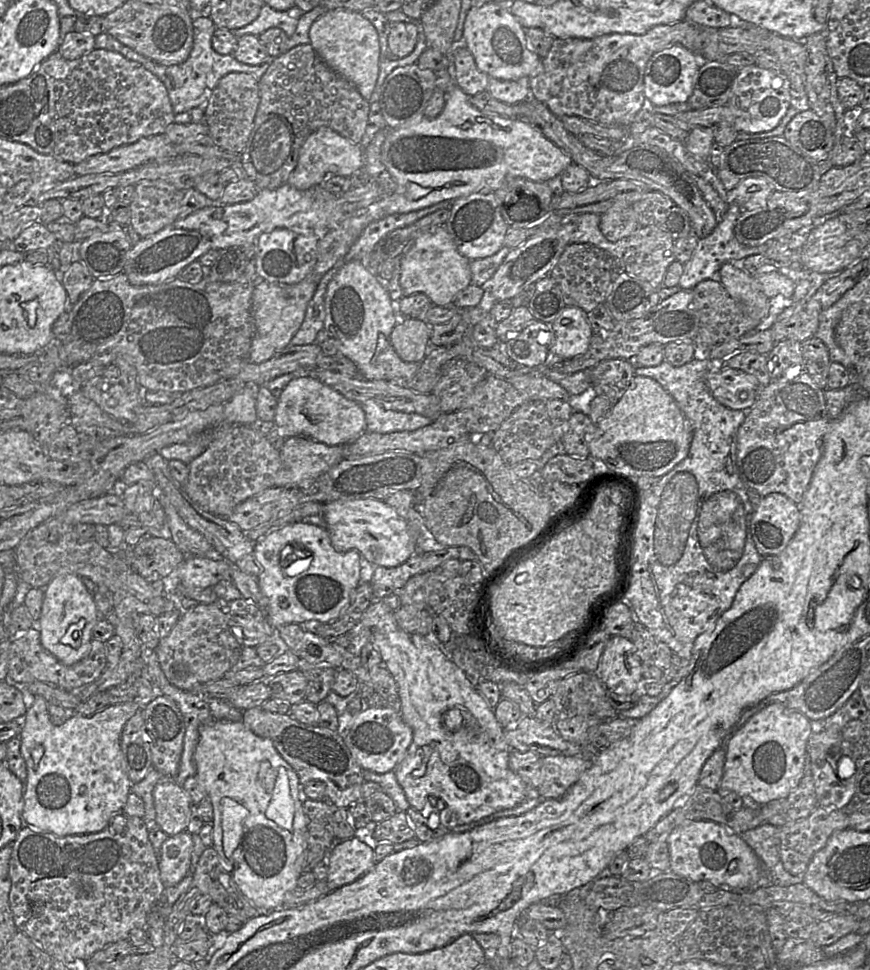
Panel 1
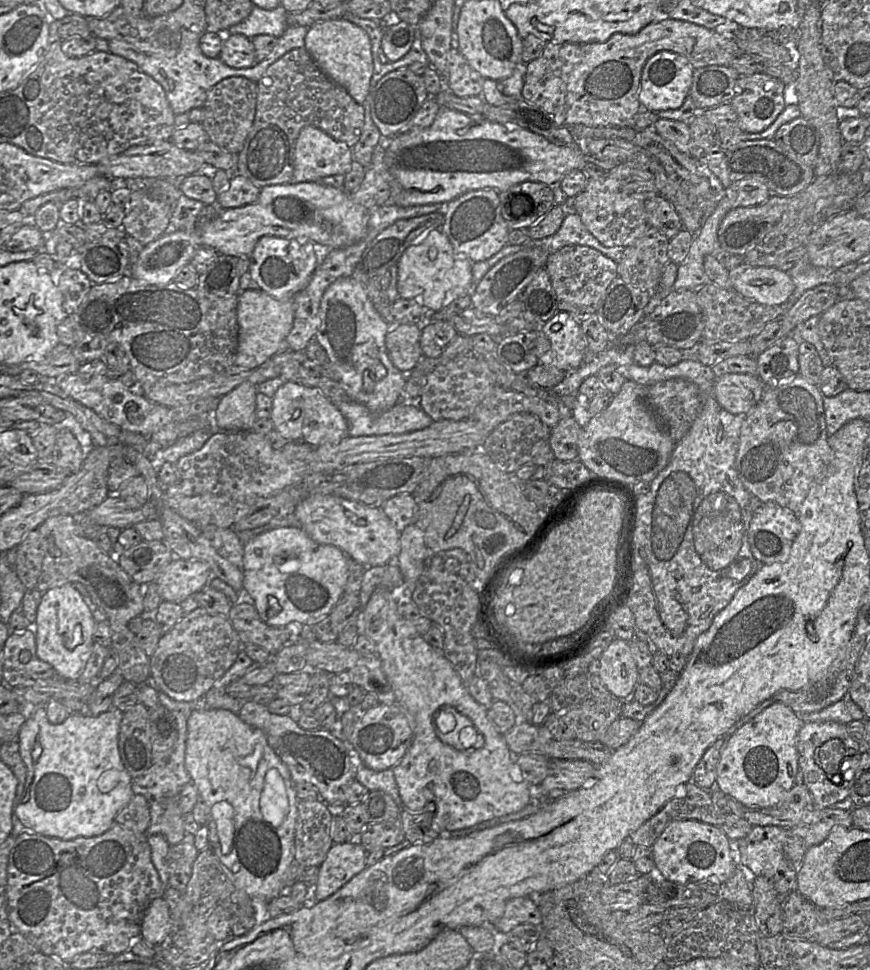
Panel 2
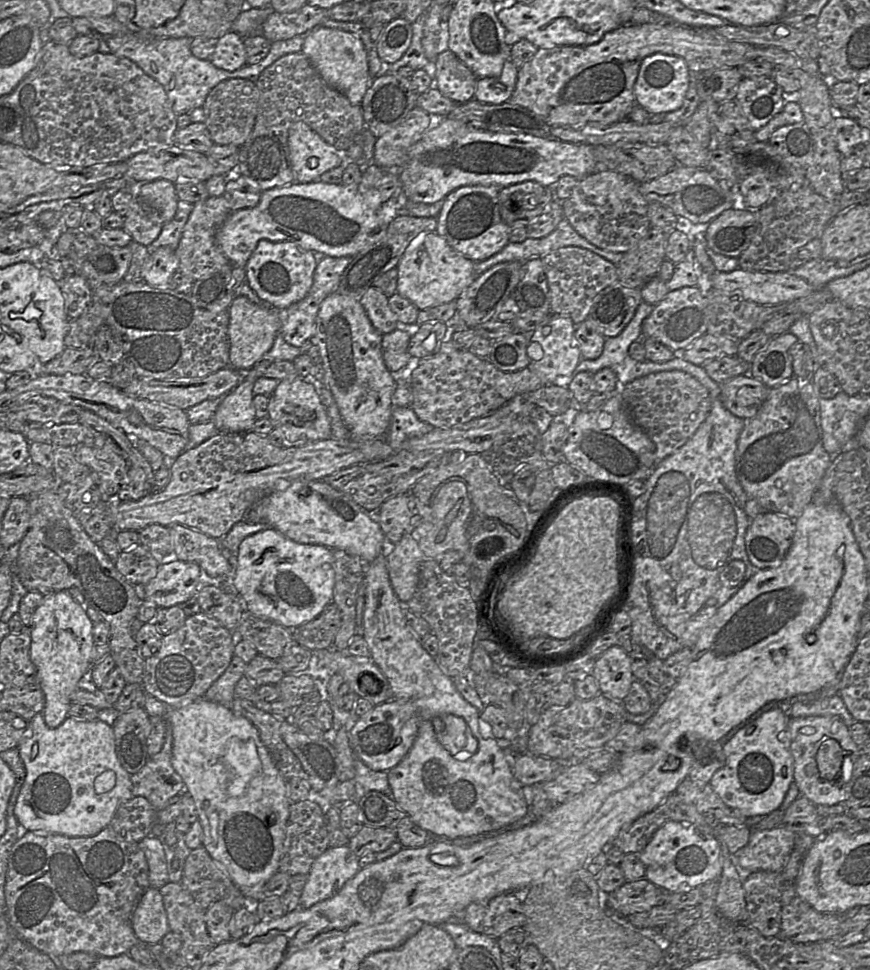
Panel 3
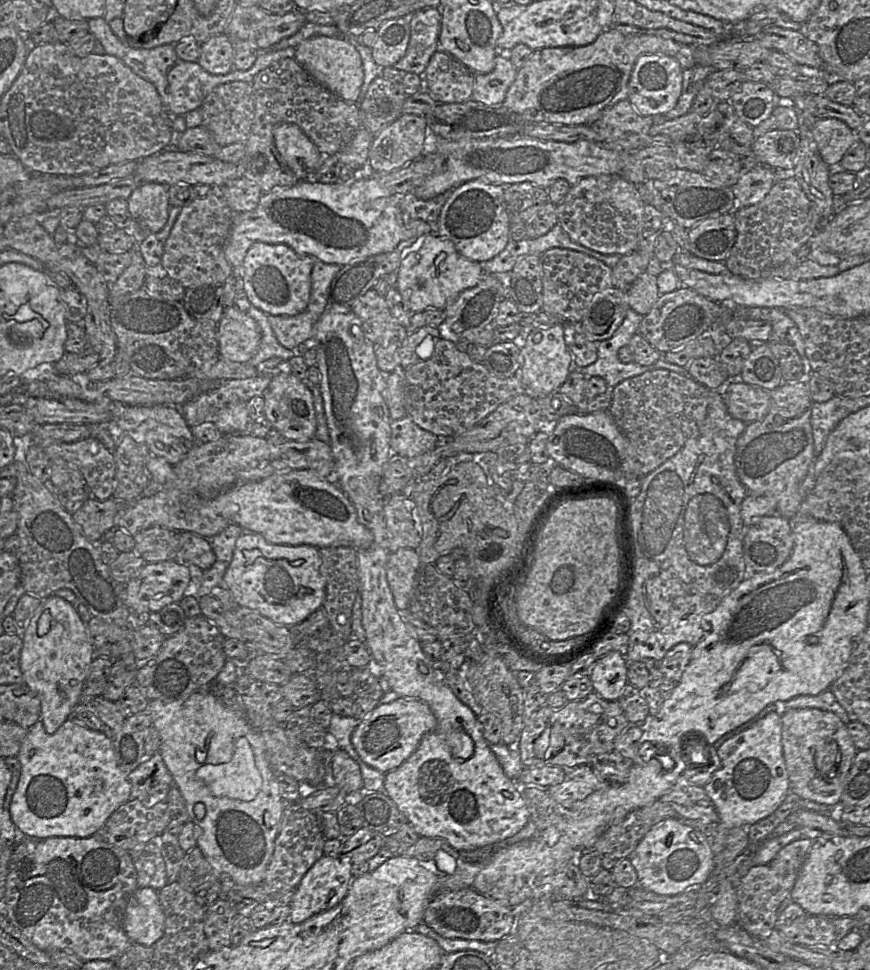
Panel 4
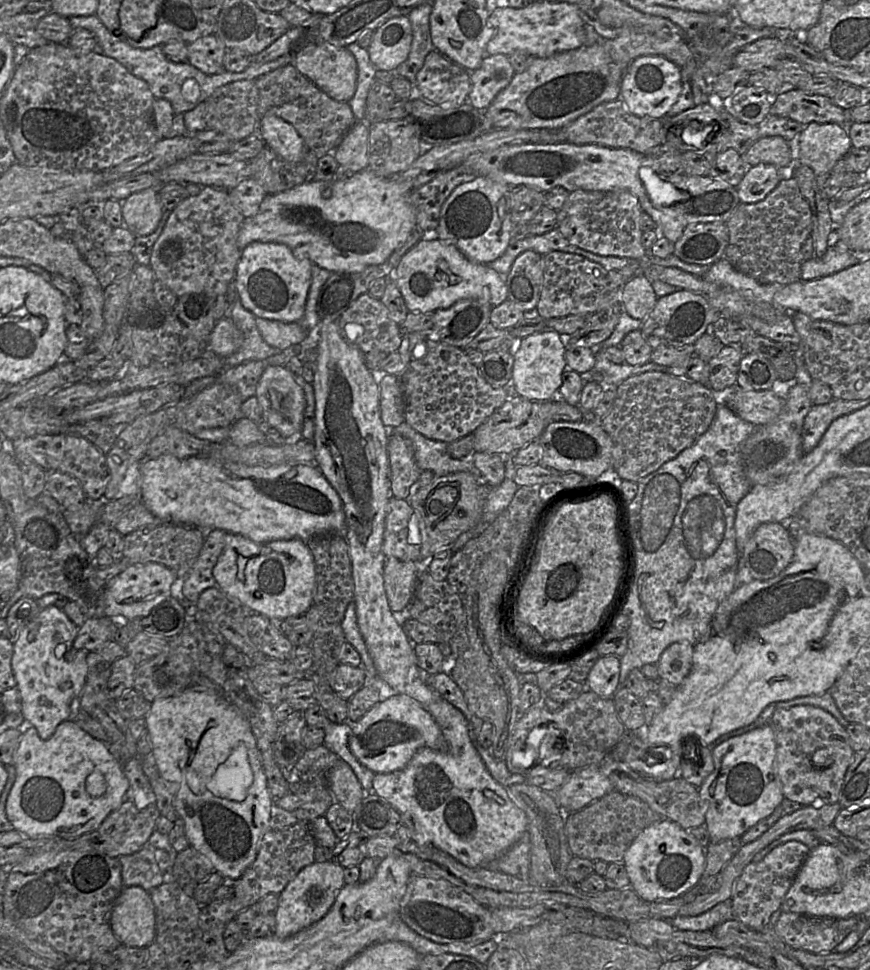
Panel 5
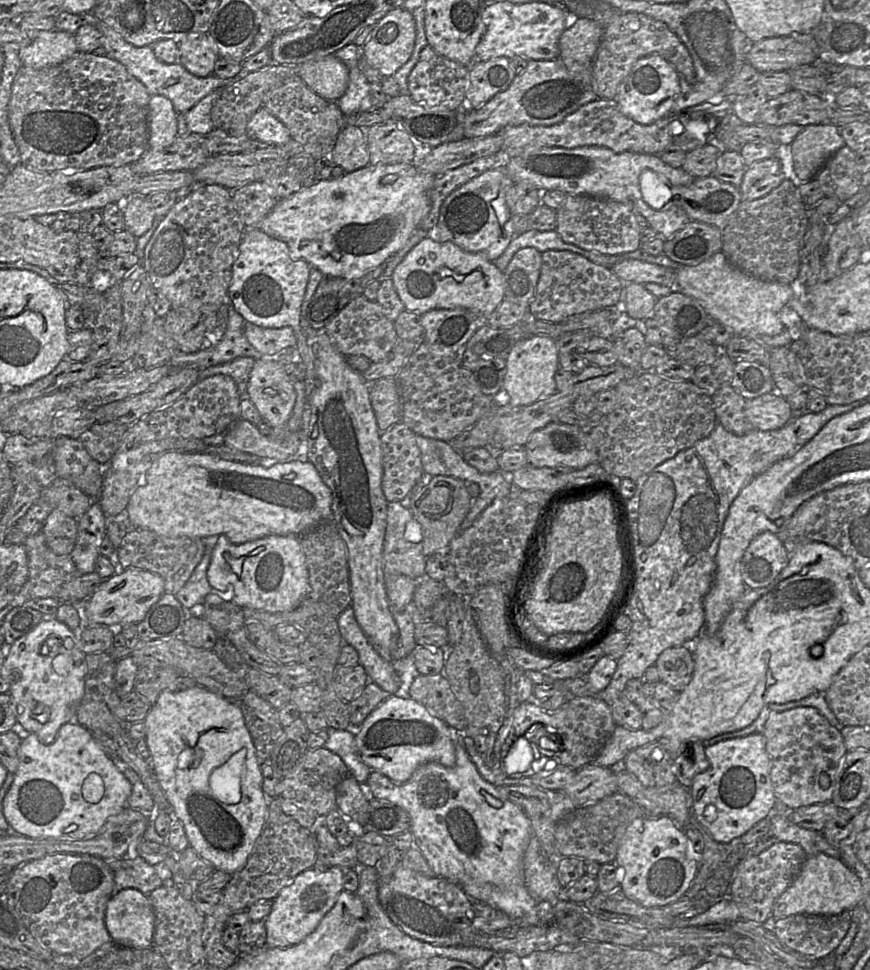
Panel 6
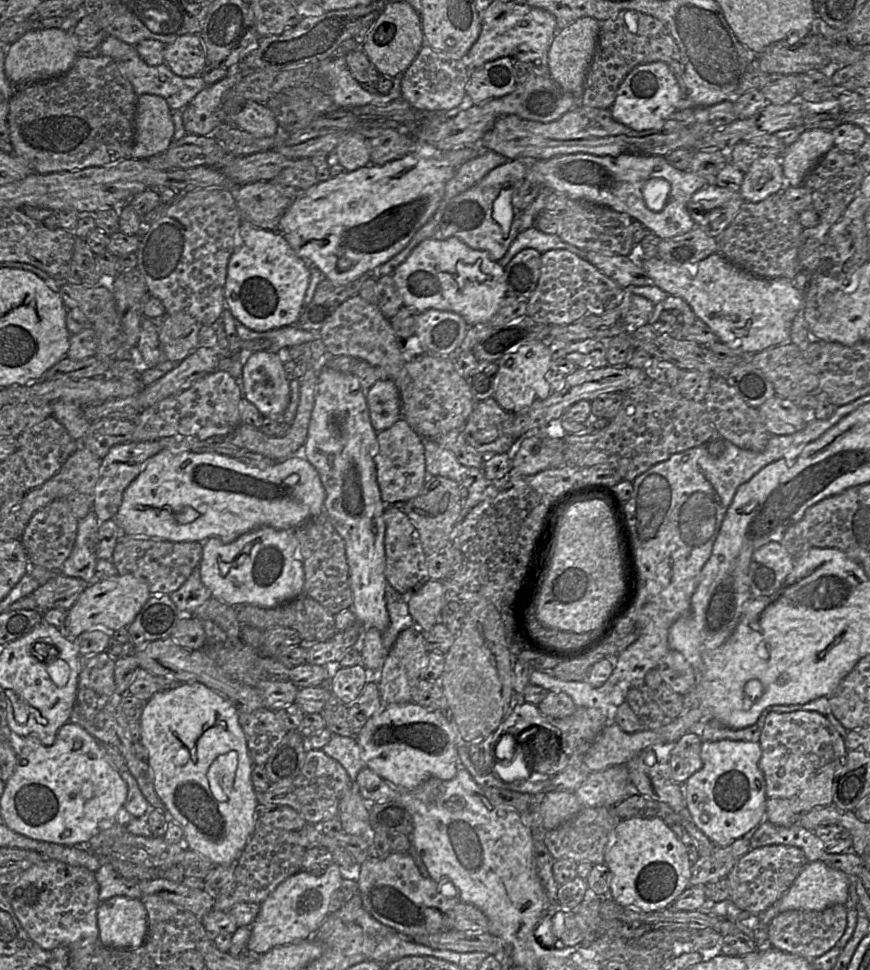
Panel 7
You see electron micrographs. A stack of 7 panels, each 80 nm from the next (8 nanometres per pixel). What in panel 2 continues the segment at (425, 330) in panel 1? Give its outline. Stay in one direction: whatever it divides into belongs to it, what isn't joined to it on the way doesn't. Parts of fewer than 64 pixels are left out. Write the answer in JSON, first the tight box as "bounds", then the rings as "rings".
{"bounds":[385,324,423,372],"rings":[[[402,324],[386,334],[385,343],[390,359],[402,372],[414,369],[423,357],[421,331],[421,325]]]}

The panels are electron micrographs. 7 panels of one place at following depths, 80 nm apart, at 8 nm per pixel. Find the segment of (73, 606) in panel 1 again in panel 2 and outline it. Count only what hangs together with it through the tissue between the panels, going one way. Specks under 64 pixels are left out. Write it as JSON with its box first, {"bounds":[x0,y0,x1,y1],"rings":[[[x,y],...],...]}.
{"bounds":[33,584,96,681],"rings":[[[74,584],[49,589],[43,593],[33,628],[38,658],[49,663],[61,677],[77,681],[91,654],[96,624],[89,606]]]}

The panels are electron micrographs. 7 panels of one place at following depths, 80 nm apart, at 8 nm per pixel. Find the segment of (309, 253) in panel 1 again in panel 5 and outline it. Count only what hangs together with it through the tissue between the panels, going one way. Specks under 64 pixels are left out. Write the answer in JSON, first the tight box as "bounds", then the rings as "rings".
{"bounds":[234,242,312,323],"rings":[[[251,242],[241,251],[234,279],[242,305],[256,318],[301,323],[312,283],[312,264],[308,258],[295,257],[286,244]]]}

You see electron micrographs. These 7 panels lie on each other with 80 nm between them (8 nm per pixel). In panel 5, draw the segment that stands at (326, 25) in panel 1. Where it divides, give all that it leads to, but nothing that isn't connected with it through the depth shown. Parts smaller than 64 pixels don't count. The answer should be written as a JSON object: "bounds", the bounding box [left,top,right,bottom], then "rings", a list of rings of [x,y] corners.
{"bounds":[293,44,357,102],"rings":[[[304,44],[294,52],[293,64],[301,74],[331,98],[341,102],[349,102],[353,98],[357,85],[357,62],[347,48],[329,44]]]}

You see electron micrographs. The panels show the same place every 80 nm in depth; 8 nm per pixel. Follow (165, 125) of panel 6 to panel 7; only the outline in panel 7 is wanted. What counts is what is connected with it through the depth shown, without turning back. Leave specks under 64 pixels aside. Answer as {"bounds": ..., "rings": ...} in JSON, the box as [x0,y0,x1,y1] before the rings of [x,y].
{"bounds":[132,94,174,159],"rings":[[[154,94],[138,96],[132,159],[147,159],[168,150],[173,142],[174,122],[167,101]]]}

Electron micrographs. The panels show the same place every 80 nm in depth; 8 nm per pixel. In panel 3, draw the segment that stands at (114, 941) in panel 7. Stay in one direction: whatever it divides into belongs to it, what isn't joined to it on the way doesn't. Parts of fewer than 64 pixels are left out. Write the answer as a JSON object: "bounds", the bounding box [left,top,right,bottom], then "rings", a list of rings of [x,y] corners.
{"bounds":[131,887,170,945],"rings":[[[149,887],[142,895],[131,918],[132,928],[140,942],[154,945],[161,942],[162,938],[170,932],[167,914],[163,904],[162,895],[157,888]]]}

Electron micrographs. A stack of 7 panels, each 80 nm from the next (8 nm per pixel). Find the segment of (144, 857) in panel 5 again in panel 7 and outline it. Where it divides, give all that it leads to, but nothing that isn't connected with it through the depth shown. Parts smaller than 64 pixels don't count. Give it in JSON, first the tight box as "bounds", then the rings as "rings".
{"bounds":[94,862,142,902],"rings":[[[103,862],[102,866],[94,872],[94,875],[99,885],[100,902],[104,902],[113,896],[136,899],[142,897],[140,881],[122,877],[108,862]]]}

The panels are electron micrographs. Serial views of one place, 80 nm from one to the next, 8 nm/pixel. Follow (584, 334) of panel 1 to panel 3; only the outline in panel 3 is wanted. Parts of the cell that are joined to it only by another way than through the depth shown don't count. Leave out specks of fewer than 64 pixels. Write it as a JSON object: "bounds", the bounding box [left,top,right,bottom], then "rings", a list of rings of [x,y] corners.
{"bounds":[527,315,581,385],"rings":[[[549,315],[530,334],[530,343],[539,343],[544,355],[538,361],[531,360],[527,368],[537,374],[544,385],[568,379],[581,361],[574,337],[575,327],[569,317]]]}

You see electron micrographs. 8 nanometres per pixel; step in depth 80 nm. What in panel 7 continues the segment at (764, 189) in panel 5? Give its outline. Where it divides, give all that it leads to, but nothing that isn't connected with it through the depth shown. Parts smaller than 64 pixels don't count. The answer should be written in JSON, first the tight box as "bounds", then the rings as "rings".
{"bounds":[739,156,788,202],"rings":[[[761,156],[744,173],[739,193],[747,202],[760,202],[786,187],[788,185],[779,159]]]}

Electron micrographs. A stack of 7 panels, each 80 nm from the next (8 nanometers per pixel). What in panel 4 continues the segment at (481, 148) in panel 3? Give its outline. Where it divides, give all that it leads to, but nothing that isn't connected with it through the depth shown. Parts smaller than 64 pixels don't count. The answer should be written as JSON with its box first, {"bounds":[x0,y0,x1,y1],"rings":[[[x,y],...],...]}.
{"bounds":[412,132,621,200],"rings":[[[431,132],[425,146],[426,158],[432,159],[433,173],[412,193],[423,200],[432,199],[464,182],[483,179],[494,185],[509,186],[519,182],[531,182],[549,188],[558,179],[565,179],[571,186],[581,179],[596,175],[619,174],[621,153],[603,148],[596,143],[579,140],[573,143],[546,141],[530,137],[487,137],[448,140]]]}

